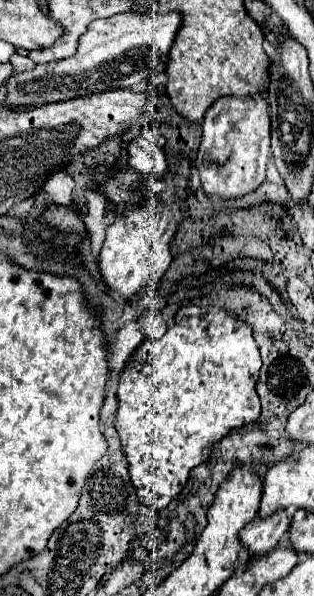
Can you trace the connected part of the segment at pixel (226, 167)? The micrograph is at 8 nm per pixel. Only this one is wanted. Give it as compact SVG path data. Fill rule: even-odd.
M260 94L254 98L218 98L206 110L202 130L202 142L194 160L202 190L222 200L234 200L254 192L266 178L266 162L270 156L268 102Z

